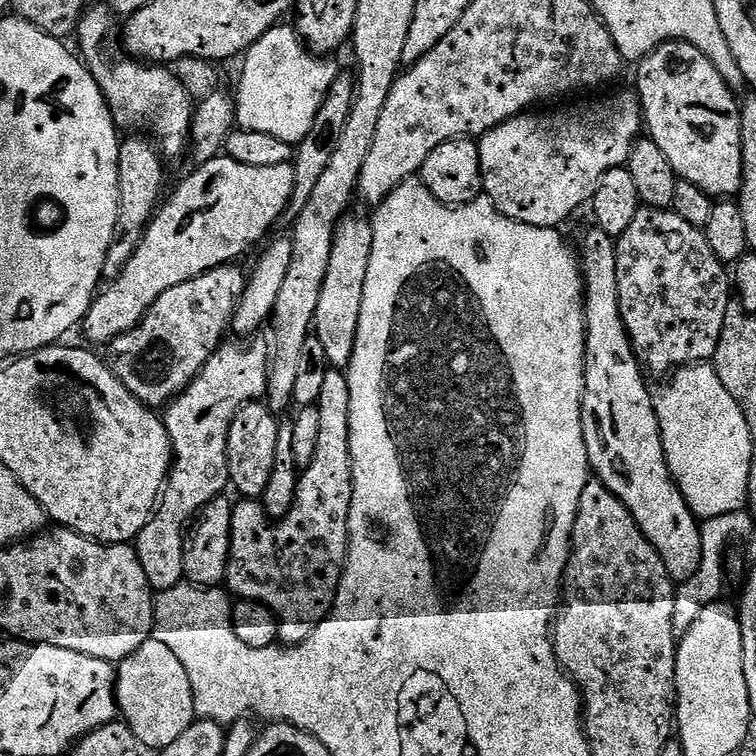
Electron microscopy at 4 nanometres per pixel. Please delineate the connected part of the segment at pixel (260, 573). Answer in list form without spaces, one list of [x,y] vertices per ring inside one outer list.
[[[343,371],[326,374],[318,405],[322,423],[318,429],[318,451],[314,462],[299,473],[296,501],[282,519],[269,520],[259,499],[244,498],[233,507],[230,558],[226,588],[233,597],[265,604],[280,622],[280,640],[285,645],[301,644],[328,617],[336,601],[340,576],[348,560],[348,519],[352,505],[352,455],[350,454],[350,386]]]

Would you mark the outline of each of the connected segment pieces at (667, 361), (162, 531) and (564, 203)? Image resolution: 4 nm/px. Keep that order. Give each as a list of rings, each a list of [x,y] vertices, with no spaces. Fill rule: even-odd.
[[[641,207],[639,216],[636,217],[634,222],[630,222],[630,230],[626,230],[626,234],[622,234],[616,240],[616,273],[618,274],[620,313],[624,319],[624,325],[628,328],[628,336],[631,338],[633,346],[636,347],[636,354],[646,365],[649,373],[660,372],[663,368],[676,370],[681,366],[702,364],[711,361],[715,357],[726,322],[726,310],[734,300],[734,288],[730,283],[729,269],[714,254],[714,250],[710,250],[710,242],[704,237],[701,229],[690,226],[690,222],[686,222],[686,218],[682,218],[674,210]]]
[[[229,342],[221,343],[220,347],[216,349],[210,359],[206,362],[206,366],[196,377],[192,380],[192,385],[189,386],[185,392],[180,393],[171,404],[167,405],[166,411],[163,413],[162,419],[164,425],[168,427],[168,436],[172,440],[172,470],[168,474],[168,479],[164,485],[162,495],[158,500],[158,507],[152,513],[152,519],[149,520],[148,525],[136,535],[134,547],[138,554],[138,562],[142,562],[142,570],[146,570],[146,578],[150,582],[153,593],[159,594],[177,588],[177,586],[184,580],[184,542],[186,539],[186,529],[189,527],[188,520],[195,521],[200,515],[200,511],[204,509],[205,504],[209,504],[215,496],[221,495],[229,487],[230,481],[228,479],[228,459],[226,458],[226,442],[230,434],[230,422],[234,422],[234,418],[238,414],[238,410],[244,407],[249,402],[260,402],[267,397],[268,394],[268,370],[270,367],[270,348],[264,344],[248,344],[252,342],[236,342],[240,344],[228,344]]]
[[[635,91],[620,92],[617,96],[612,96],[609,100],[600,100],[597,104],[580,104],[577,108],[564,108],[561,112],[540,112],[529,110],[521,115],[510,118],[506,122],[502,122],[491,132],[487,132],[479,141],[480,146],[480,163],[483,171],[489,177],[496,176],[500,172],[500,180],[485,179],[483,191],[486,193],[487,199],[494,202],[494,206],[502,214],[506,214],[508,218],[514,218],[523,224],[530,226],[538,226],[539,228],[555,228],[559,229],[560,224],[564,224],[580,207],[587,205],[592,199],[592,195],[598,190],[598,186],[602,182],[602,178],[610,170],[625,167],[632,153],[632,147],[642,136],[642,109],[640,107],[640,97]]]

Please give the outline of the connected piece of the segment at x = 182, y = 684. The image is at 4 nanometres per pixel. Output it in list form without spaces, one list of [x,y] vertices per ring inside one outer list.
[[[149,638],[134,654],[119,661],[116,668],[116,707],[123,723],[134,730],[145,749],[170,746],[197,719],[190,674],[166,642]]]

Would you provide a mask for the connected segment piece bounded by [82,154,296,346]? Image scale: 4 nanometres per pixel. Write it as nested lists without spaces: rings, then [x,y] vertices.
[[[227,154],[215,156],[210,162],[199,165],[180,185],[172,197],[161,203],[151,224],[144,232],[144,240],[136,253],[126,262],[124,273],[117,280],[111,281],[93,299],[88,313],[84,315],[82,329],[88,340],[100,346],[106,346],[114,338],[126,334],[141,318],[148,313],[148,308],[170,290],[170,286],[178,286],[182,282],[190,282],[204,272],[231,265],[247,248],[252,248],[272,227],[276,219],[285,211],[289,211],[294,190],[296,169],[291,163],[278,166],[246,166],[242,162],[234,162]]]

